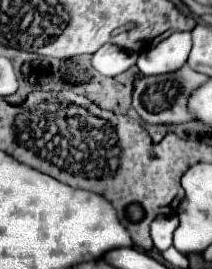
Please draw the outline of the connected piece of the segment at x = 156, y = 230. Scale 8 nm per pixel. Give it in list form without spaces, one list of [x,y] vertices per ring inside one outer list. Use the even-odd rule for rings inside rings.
[[[157,216],[151,222],[151,240],[153,246],[163,252],[173,244],[173,230],[177,228],[177,216]]]

